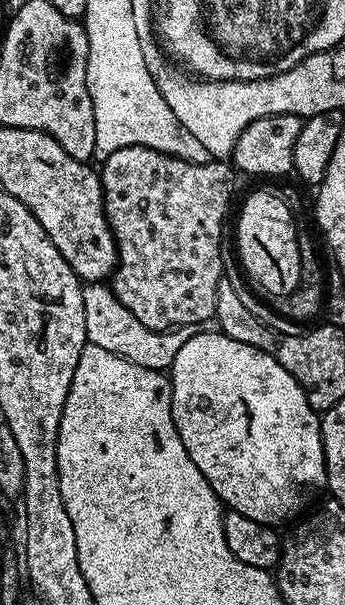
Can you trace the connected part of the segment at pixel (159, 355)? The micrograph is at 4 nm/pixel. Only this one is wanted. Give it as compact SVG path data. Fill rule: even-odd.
M86 283L82 290L82 300L85 309L85 328L87 341L92 346L113 352L131 363L146 370L170 369L173 360L186 341L199 334L218 334L221 332L220 322L215 316L201 320L200 324L187 324L171 330L153 330L145 327L141 320L134 316L123 304L117 300L106 283Z

